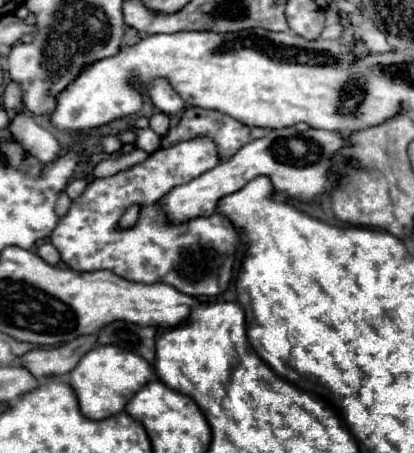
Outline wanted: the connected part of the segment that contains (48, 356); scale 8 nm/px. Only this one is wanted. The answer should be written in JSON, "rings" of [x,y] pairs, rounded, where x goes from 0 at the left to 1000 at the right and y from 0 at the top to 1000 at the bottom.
{"rings":[[[232,737],[188,742],[184,751],[121,773],[82,768],[53,786],[48,804],[63,808],[92,839],[106,839],[116,830],[150,830],[164,826],[193,799],[193,790],[227,764],[237,764]]]}

